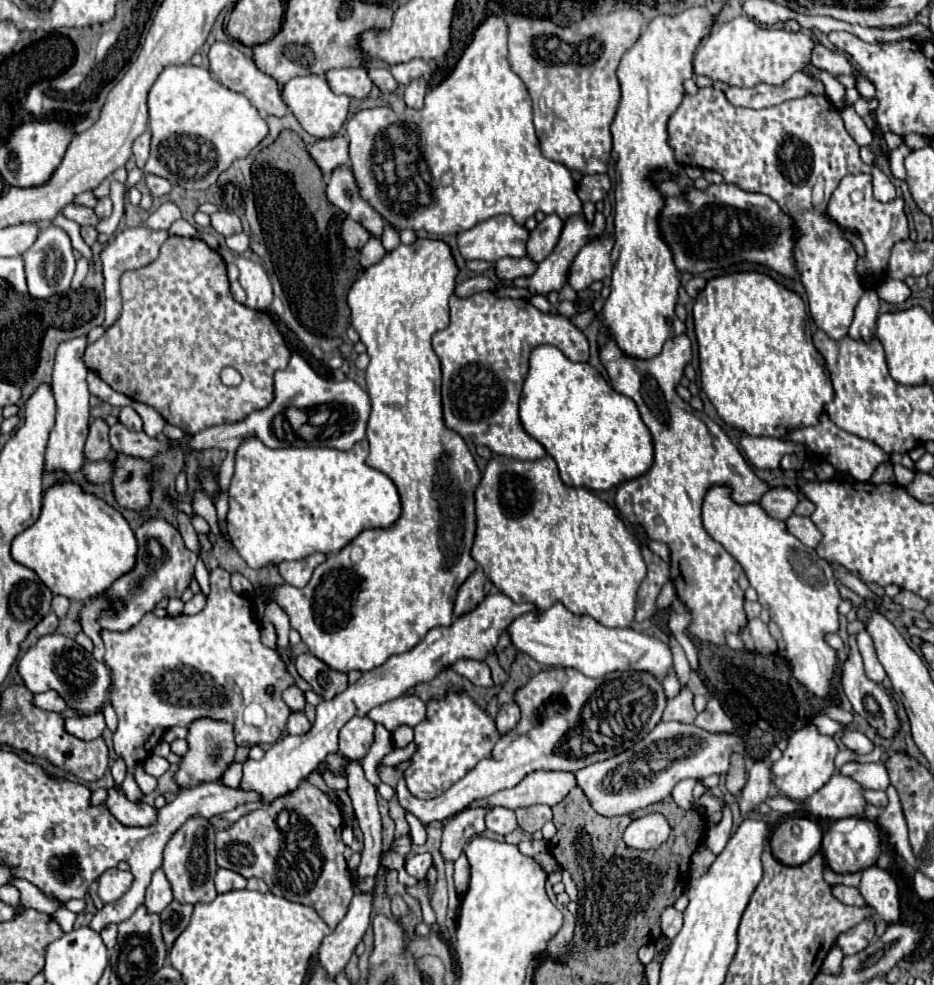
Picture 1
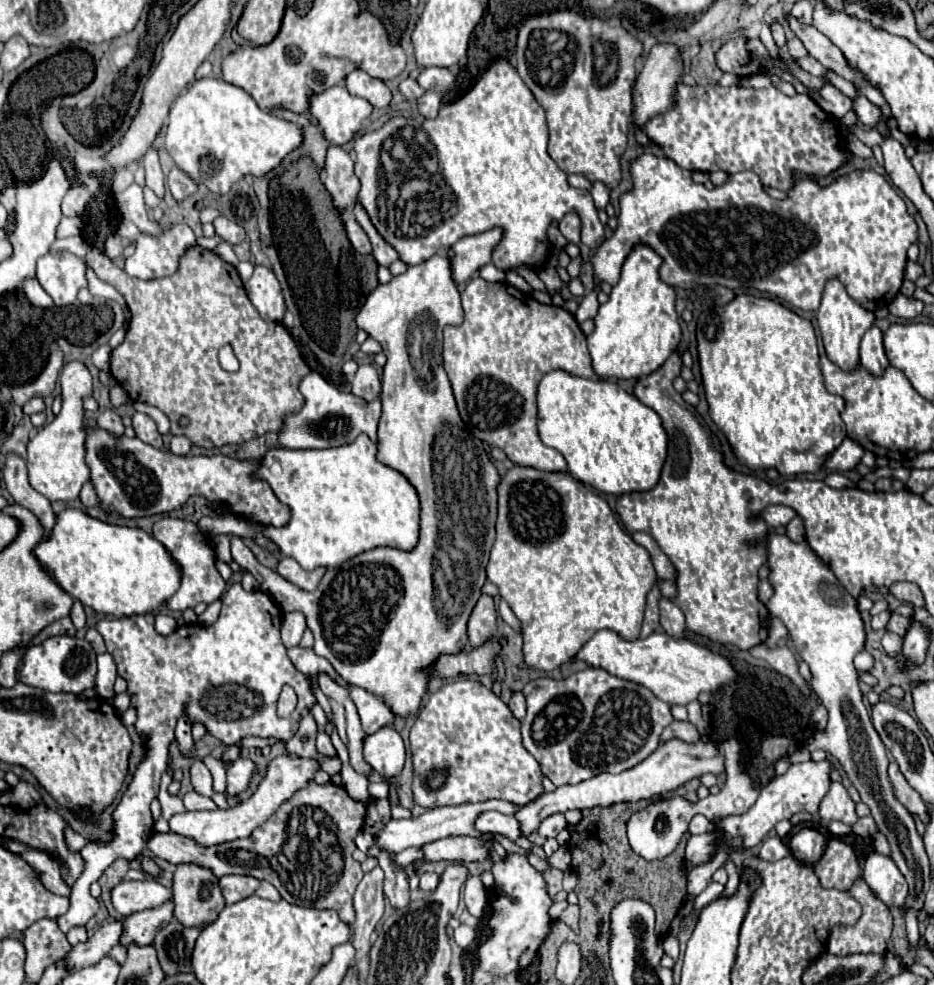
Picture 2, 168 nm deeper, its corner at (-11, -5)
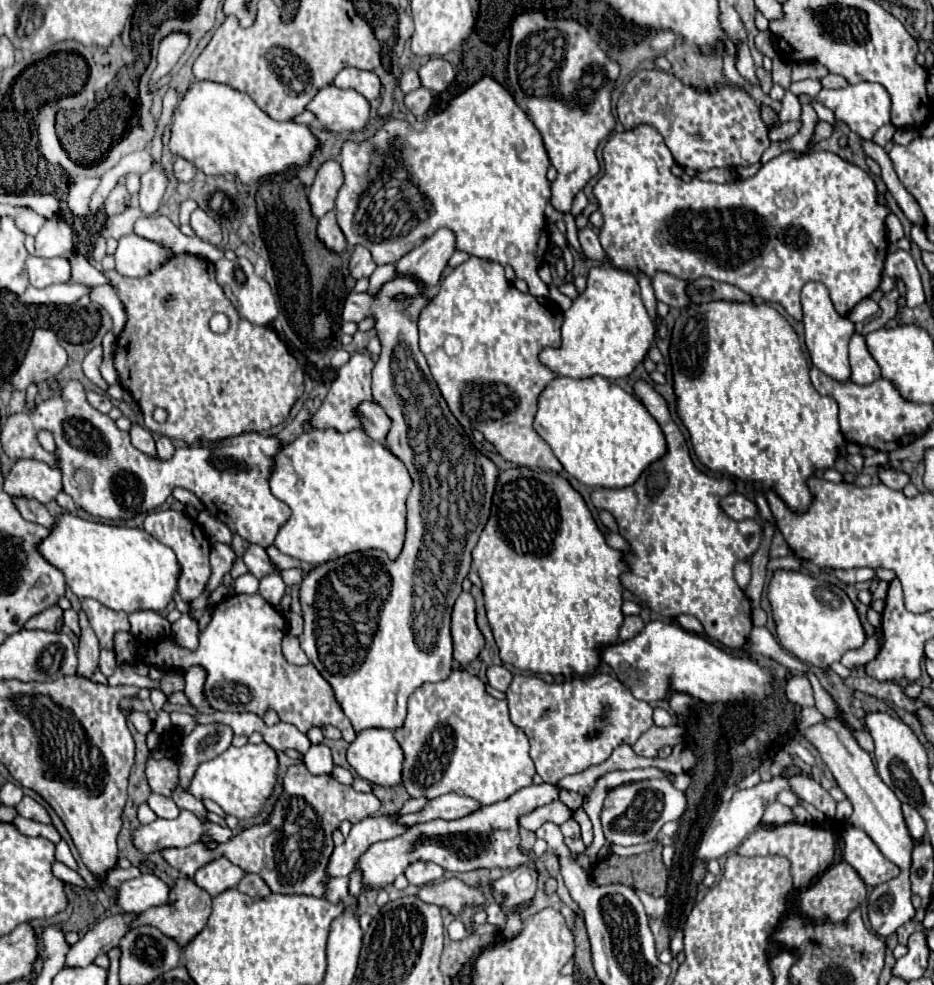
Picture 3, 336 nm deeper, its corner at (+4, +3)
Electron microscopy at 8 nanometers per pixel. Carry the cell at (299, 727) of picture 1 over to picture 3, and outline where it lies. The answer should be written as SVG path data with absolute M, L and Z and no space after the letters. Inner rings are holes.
M324 744L310 746L310 750L304 754L304 766L308 768L310 774L320 776L320 774L330 774L332 772L332 756L330 748Z

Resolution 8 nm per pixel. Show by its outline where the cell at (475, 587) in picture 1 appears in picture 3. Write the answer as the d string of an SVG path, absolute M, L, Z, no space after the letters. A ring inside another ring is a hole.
M462 592L452 608L454 660L460 666L474 662L484 648L484 636L476 626L476 606L470 592Z

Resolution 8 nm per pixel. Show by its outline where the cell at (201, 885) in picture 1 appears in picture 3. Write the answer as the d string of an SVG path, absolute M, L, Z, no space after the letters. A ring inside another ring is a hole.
M180 878L180 880L176 880L176 886L172 888L172 904L146 910L144 914L136 916L136 918L130 922L128 928L136 928L136 926L144 926L144 924L154 926L154 928L158 928L164 936L172 938L180 948L184 948L184 946L188 946L188 944L194 940L196 934L200 934L200 932L204 930L210 912L212 912L212 898L210 898L210 894L208 894L206 890L198 888L198 886L194 884L194 880L190 880L190 878Z

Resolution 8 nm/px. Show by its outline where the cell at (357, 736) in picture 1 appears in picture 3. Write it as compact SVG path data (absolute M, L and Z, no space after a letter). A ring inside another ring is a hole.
M390 730L360 732L348 748L348 762L370 784L390 788L402 784L404 750Z

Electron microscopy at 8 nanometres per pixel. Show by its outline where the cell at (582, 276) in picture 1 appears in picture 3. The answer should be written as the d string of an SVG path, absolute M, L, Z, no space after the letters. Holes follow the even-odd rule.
M638 124L630 130L624 132L614 132L604 150L602 150L602 158L604 158L604 176L594 184L594 196L598 200L598 210L604 216L604 226L600 230L600 244L604 246L606 254L608 254L608 264L616 266L620 270L640 270L646 276L652 276L656 270L664 270L668 274L676 274L680 278L702 278L708 276L712 280L718 282L728 282L732 286L738 286L740 290L744 290L746 294L750 294L752 298L758 298L766 304L780 304L794 320L802 320L802 306L800 306L800 290L806 282L822 282L832 298L832 304L836 308L836 312L840 316L848 316L848 312L866 296L870 296L874 290L878 290L880 286L880 278L882 278L882 268L884 268L884 238L886 238L886 228L884 228L884 218L890 212L888 206L878 206L876 196L878 190L872 182L872 178L860 170L858 166L842 160L840 156L832 154L832 152L824 152L824 150L814 150L814 152L782 152L780 156L772 158L770 162L766 162L752 178L746 180L734 180L734 182L726 182L726 184L716 184L716 182L702 182L702 180L690 180L684 182L680 178L676 178L670 168L672 168L672 154L664 144L664 138L658 134L658 130L650 124Z

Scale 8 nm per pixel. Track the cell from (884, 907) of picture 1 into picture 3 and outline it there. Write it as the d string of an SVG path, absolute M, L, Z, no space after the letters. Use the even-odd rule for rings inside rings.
M846 824L840 836L844 840L844 860L854 866L868 886L878 886L900 874L900 868L884 858L884 854L864 830Z

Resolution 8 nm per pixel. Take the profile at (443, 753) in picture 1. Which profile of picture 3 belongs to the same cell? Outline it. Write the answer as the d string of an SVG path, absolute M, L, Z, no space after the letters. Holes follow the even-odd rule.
M454 670L444 682L420 686L408 700L406 722L400 730L394 730L394 738L406 754L402 782L412 798L426 796L432 800L440 794L456 792L460 796L470 796L480 804L494 804L508 800L520 788L530 786L532 776L536 774L534 762L528 754L528 738L510 722L506 700L492 698L486 692L486 684L468 674L468 670Z

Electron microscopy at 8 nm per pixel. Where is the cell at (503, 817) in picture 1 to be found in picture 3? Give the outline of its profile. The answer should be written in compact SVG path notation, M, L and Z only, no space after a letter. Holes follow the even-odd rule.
M444 794L440 798L428 800L426 806L418 812L412 814L400 814L396 818L398 824L402 826L414 826L420 822L430 822L436 818L442 820L452 820L452 818L462 818L464 814L472 814L472 810L478 810L480 804L472 802L472 798L464 798L458 794Z

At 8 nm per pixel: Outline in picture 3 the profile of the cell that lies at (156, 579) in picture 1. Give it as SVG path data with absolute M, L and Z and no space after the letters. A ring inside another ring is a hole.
M162 510L162 512L148 514L144 520L144 530L178 554L178 562L182 566L182 576L178 580L178 594L186 602L198 598L204 592L204 586L210 578L210 562L208 562L210 542L204 530L200 530L200 526L190 516L182 512L174 512L174 510Z

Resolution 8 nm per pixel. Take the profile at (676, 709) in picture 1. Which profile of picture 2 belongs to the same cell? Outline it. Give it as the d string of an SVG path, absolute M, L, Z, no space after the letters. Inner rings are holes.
M673 720L667 728L665 728L665 732L663 732L663 736L661 736L661 740L667 740L667 738L683 738L685 742L697 742L699 740L699 730L697 730L697 726L695 724L691 724L691 722L683 722L683 720Z

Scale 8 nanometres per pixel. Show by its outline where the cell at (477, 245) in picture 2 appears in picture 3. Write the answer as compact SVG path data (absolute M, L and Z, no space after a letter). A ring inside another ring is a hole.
M438 230L404 258L400 258L400 262L396 262L396 276L408 276L428 288L436 286L442 270L454 254L454 244L456 240L452 238L450 230Z

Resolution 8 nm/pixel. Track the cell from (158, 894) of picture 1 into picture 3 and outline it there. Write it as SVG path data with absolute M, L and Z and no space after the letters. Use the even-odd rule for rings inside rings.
M134 914L124 916L108 916L100 920L94 928L90 928L84 938L74 944L66 954L66 966L84 968L94 962L98 954L106 954L118 946L120 938L128 932L128 922L136 918Z

